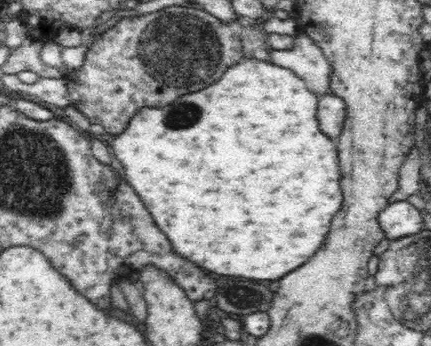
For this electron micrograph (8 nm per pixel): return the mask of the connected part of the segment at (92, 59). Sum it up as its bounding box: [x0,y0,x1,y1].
[65,5,243,135]

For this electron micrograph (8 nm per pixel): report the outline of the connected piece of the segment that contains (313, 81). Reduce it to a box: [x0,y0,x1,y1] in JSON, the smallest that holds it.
[270,33,331,94]

